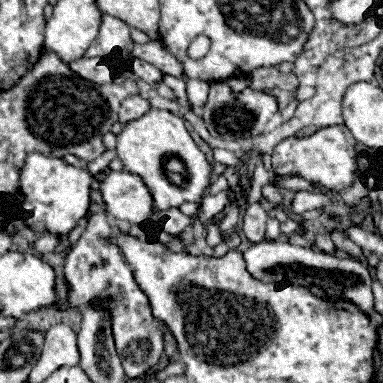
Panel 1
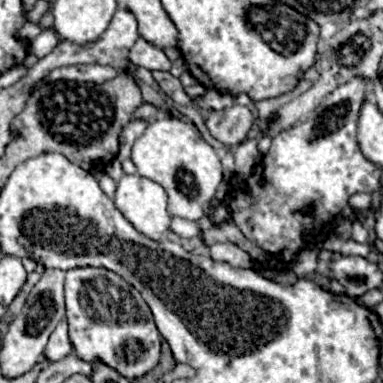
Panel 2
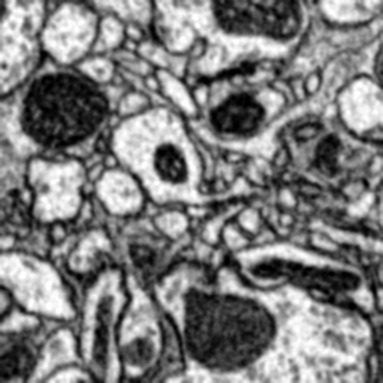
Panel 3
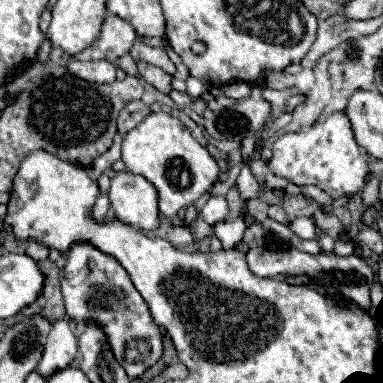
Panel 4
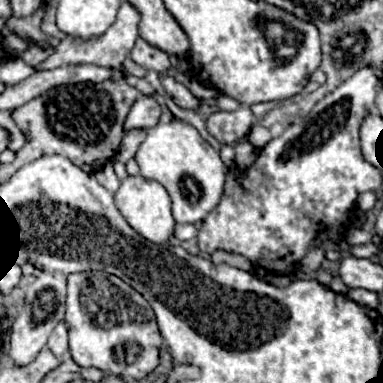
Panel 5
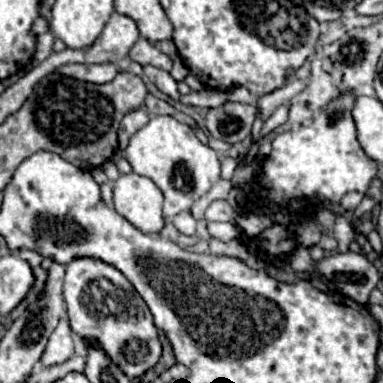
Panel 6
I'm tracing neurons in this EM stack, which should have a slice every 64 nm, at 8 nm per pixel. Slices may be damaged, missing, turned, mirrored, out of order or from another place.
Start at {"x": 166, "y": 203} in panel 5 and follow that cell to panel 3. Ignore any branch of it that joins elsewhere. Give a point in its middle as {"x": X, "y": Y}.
{"x": 121, "y": 195}

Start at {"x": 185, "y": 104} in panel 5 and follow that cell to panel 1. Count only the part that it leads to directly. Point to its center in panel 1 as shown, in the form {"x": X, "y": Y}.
{"x": 145, "y": 71}

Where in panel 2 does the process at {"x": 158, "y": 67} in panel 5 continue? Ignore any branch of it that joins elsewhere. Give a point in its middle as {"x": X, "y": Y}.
{"x": 148, "y": 56}

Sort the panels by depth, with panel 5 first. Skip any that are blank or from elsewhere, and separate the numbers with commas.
5, 2, 6, 4, 1, 3

